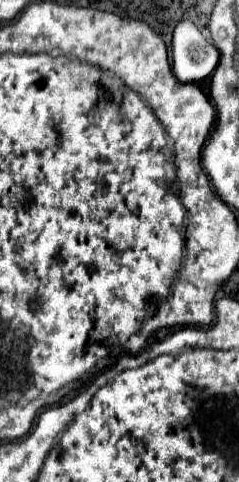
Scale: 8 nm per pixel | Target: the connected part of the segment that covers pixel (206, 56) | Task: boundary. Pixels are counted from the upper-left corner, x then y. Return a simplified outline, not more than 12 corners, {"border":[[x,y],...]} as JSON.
{"border":[[185,17],[173,33],[179,83],[205,79],[219,51]]}

